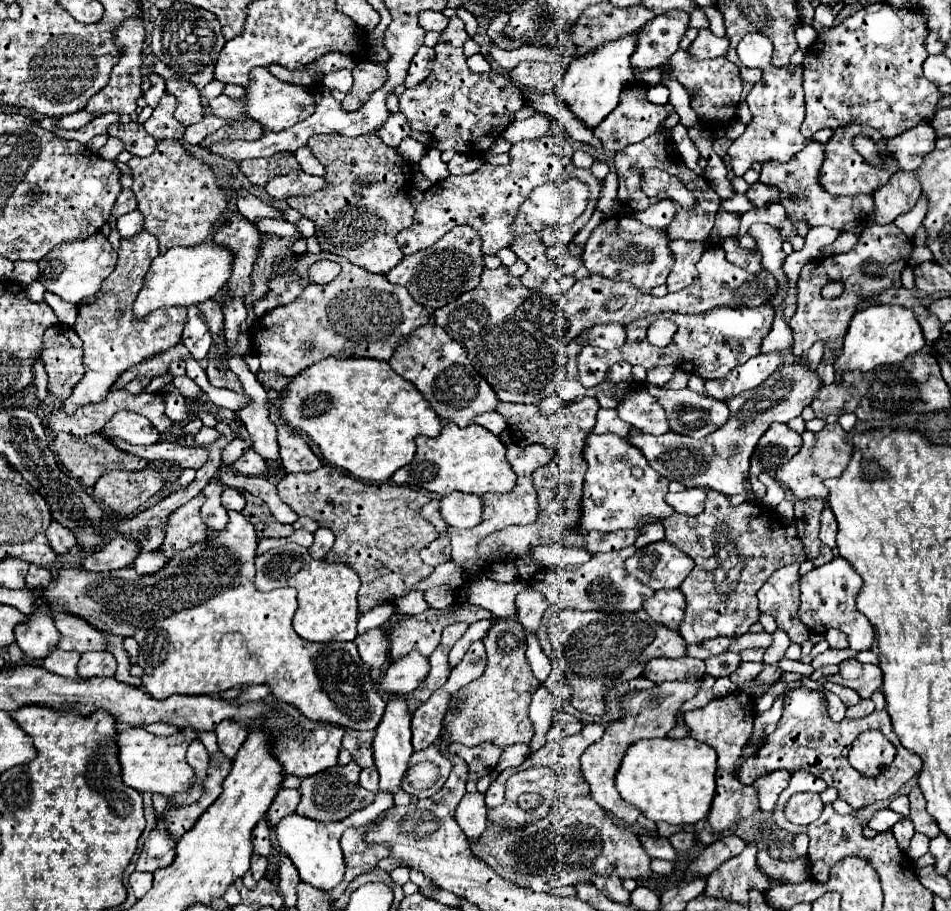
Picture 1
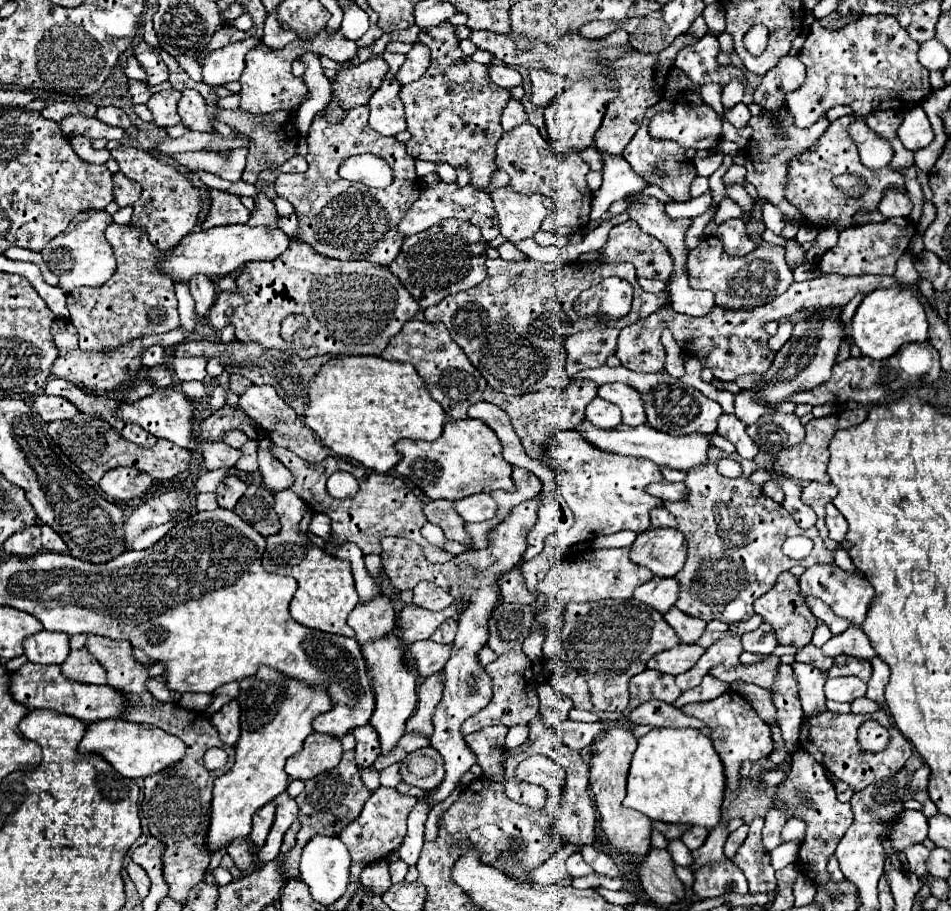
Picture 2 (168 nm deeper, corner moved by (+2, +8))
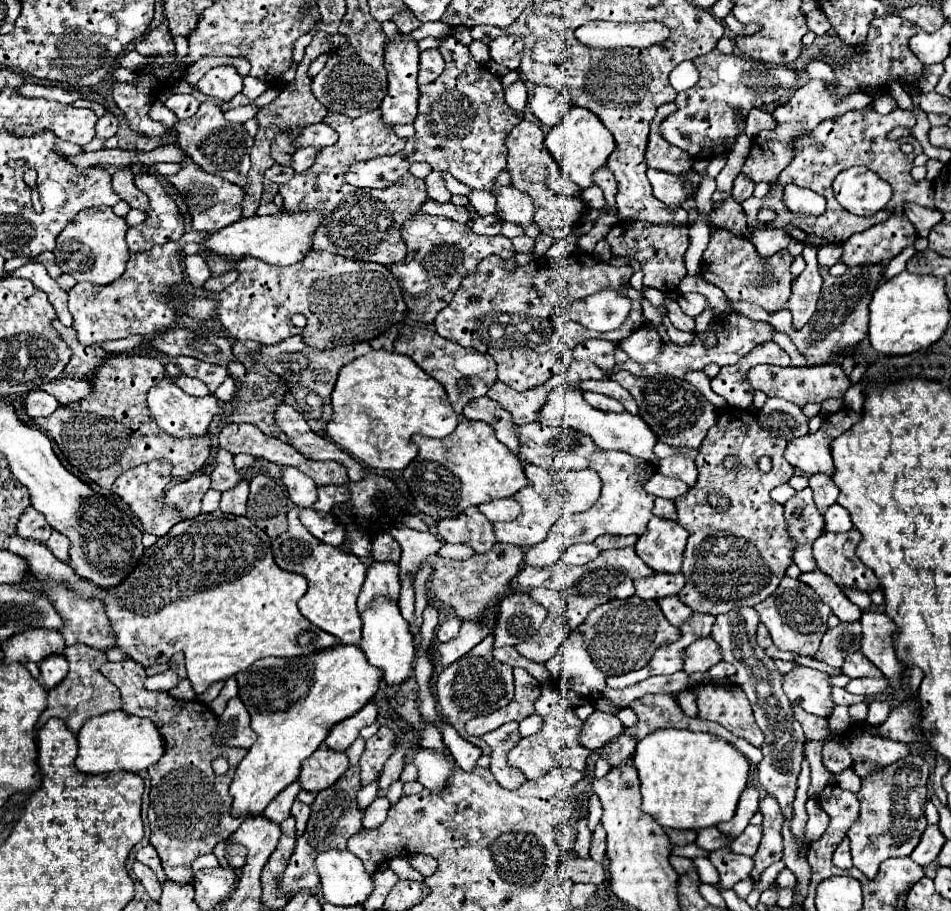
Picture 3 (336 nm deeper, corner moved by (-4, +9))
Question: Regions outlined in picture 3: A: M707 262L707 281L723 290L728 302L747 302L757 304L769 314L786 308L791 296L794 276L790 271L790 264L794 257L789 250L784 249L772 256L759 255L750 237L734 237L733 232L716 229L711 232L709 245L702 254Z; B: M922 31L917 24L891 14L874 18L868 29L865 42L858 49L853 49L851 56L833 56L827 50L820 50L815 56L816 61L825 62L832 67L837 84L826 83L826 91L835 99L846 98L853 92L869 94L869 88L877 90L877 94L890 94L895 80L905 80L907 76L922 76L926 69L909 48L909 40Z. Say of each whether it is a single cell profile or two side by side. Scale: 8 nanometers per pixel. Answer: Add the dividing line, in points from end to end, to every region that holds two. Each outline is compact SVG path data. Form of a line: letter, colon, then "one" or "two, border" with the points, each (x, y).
A: one
B: one

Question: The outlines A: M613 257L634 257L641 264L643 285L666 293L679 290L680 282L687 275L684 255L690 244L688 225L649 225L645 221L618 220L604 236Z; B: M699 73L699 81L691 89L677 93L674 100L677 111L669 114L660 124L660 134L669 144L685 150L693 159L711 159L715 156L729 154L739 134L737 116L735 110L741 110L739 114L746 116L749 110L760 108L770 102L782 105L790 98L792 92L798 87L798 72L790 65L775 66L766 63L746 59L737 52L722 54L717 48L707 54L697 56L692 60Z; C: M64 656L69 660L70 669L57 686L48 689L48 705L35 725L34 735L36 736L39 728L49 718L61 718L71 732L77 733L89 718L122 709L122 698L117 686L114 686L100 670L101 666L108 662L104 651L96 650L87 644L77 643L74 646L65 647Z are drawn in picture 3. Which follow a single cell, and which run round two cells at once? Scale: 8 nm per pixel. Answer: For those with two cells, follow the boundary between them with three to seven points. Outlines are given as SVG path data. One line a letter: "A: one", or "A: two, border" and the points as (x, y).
A: one
B: one
C: one

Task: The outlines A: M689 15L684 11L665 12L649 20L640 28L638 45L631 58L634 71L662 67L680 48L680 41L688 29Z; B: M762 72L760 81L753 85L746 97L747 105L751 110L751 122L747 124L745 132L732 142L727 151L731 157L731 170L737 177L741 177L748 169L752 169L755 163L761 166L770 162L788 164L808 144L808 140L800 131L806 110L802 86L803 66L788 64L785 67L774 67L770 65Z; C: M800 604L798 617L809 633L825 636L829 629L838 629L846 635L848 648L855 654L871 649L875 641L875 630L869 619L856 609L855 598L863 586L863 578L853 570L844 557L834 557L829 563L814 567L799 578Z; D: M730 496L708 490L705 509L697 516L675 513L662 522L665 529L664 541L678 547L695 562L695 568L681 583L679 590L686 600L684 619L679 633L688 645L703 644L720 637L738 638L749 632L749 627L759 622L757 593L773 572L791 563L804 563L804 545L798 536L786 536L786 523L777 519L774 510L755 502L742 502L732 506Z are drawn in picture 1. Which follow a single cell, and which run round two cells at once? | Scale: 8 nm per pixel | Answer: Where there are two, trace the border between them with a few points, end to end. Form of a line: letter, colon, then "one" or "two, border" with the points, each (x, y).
A: one
B: one
C: one
D: one

